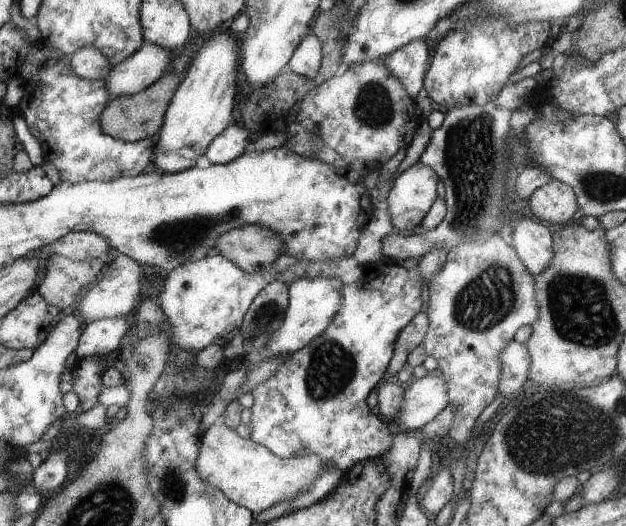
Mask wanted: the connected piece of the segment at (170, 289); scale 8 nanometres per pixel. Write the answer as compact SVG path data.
M212 253L203 259L185 262L166 273L158 302L171 324L172 343L201 351L210 344L224 347L240 333L244 315L252 301L271 282L282 281L288 286L291 280L302 277L330 277L340 279L345 285L360 284L364 273L363 265L357 263L353 256L342 257L338 264L330 266L320 262L301 262L289 267L286 273L278 274L274 263L262 271L247 273L224 255Z

